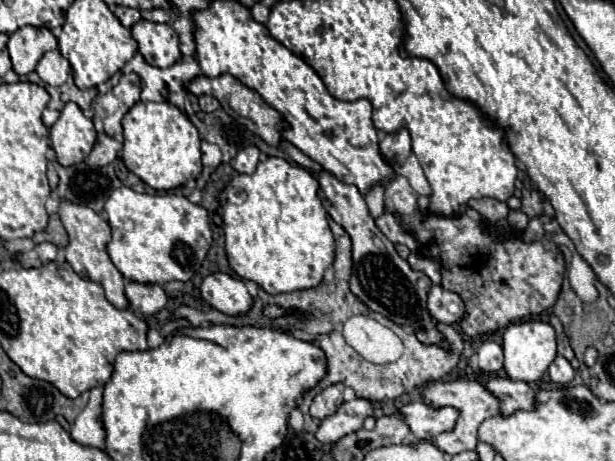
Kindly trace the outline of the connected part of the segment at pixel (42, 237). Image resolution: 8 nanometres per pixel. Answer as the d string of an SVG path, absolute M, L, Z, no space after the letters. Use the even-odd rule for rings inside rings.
M50 214L50 220L48 220L48 228L42 230L42 232L36 232L32 236L34 242L52 242L60 248L64 248L68 244L68 236L66 236L66 230L62 228L62 222L58 220L58 214Z

